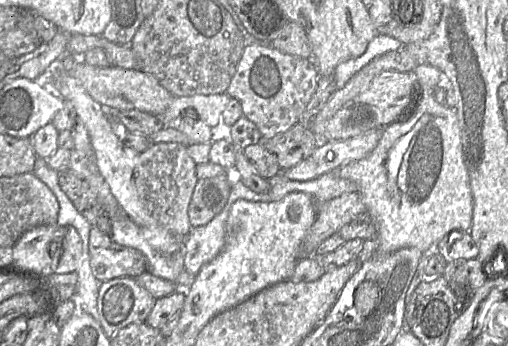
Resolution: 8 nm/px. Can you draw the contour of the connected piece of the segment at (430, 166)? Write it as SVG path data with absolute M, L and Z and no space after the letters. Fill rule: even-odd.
M426 63L418 65L413 72L416 75L419 90L420 99L418 104L415 105L415 107L412 107L411 112L409 112L405 118L399 119L382 129L382 135L376 148L366 158L347 163L334 171L337 172L339 177L353 181L357 185L358 193L366 207L366 212L372 218L377 229L377 236L374 240L364 240L363 250L357 257L361 264L372 258L374 255L377 255L377 253L391 253L402 248L414 247L422 253L428 254L434 251L436 243L449 232L453 230L469 232L472 225L473 196L470 187L469 173L465 162L457 113L454 109L438 103L435 99L436 88L439 87L442 81L445 81L443 73L438 68Z

